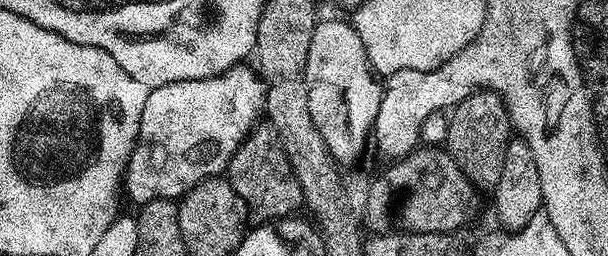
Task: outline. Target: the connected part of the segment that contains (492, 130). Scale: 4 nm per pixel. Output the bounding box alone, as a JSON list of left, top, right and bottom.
[445,89,512,191]

